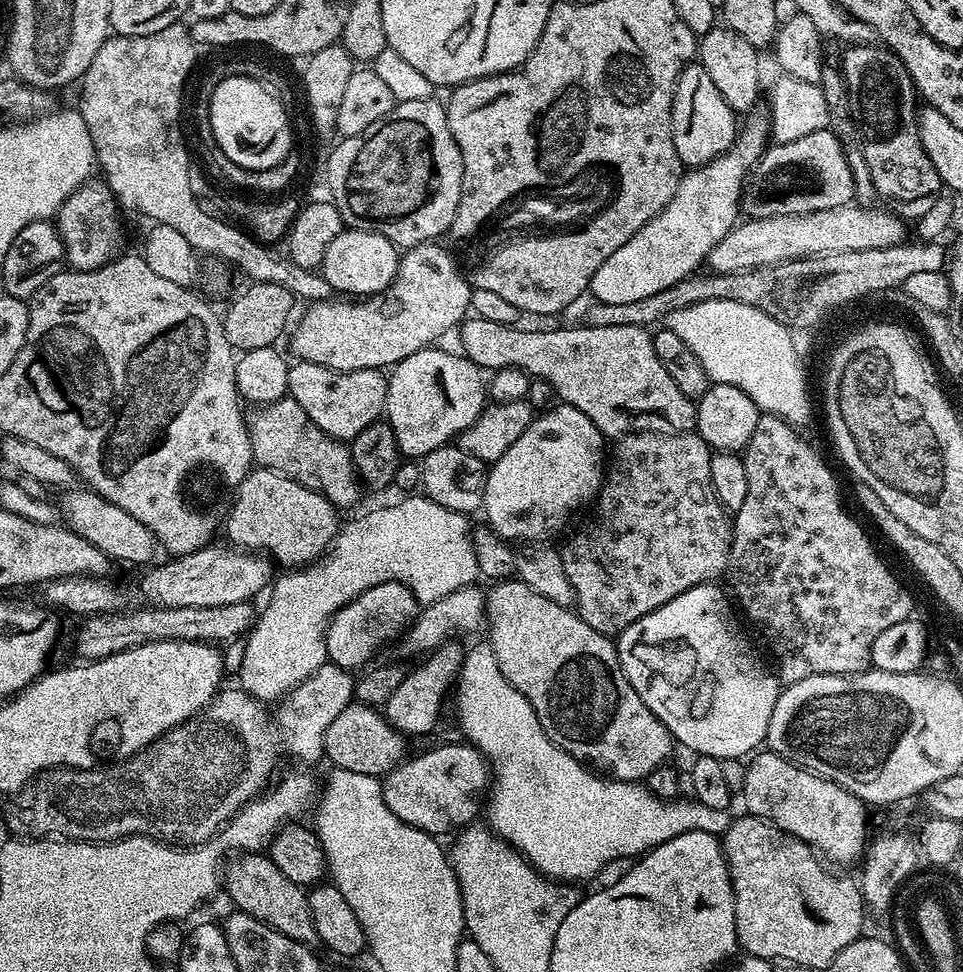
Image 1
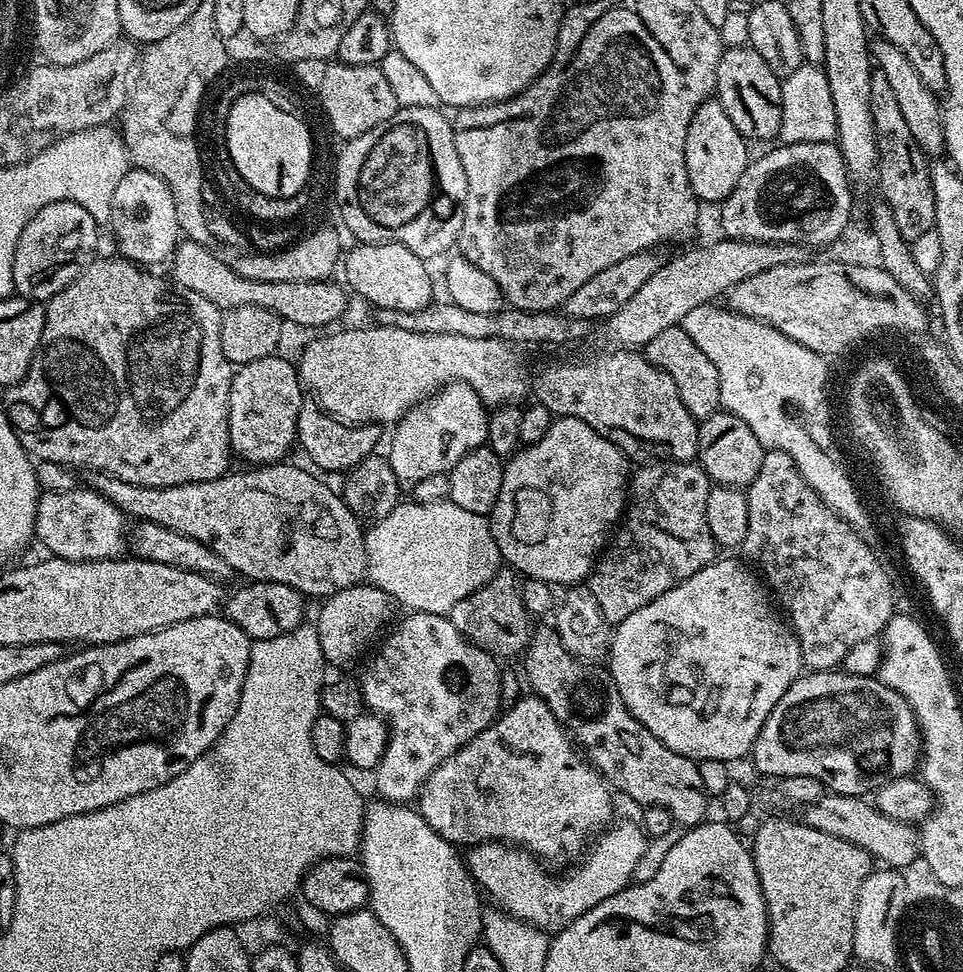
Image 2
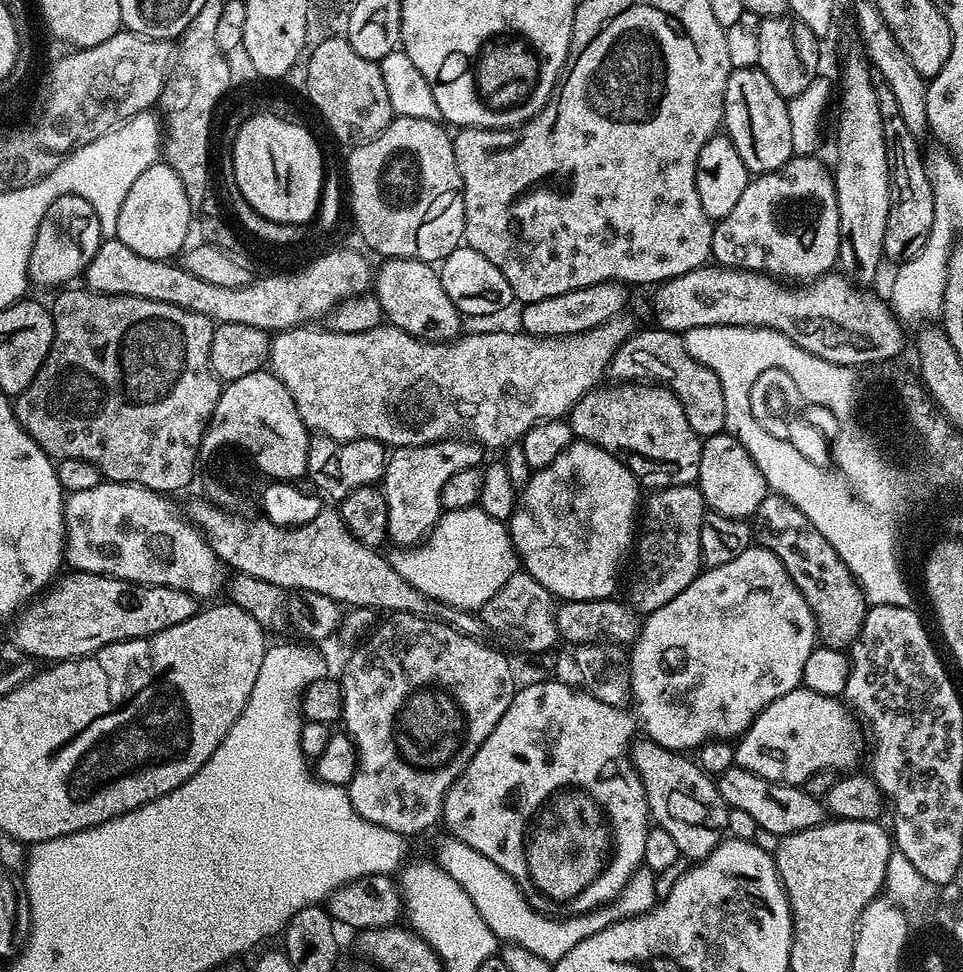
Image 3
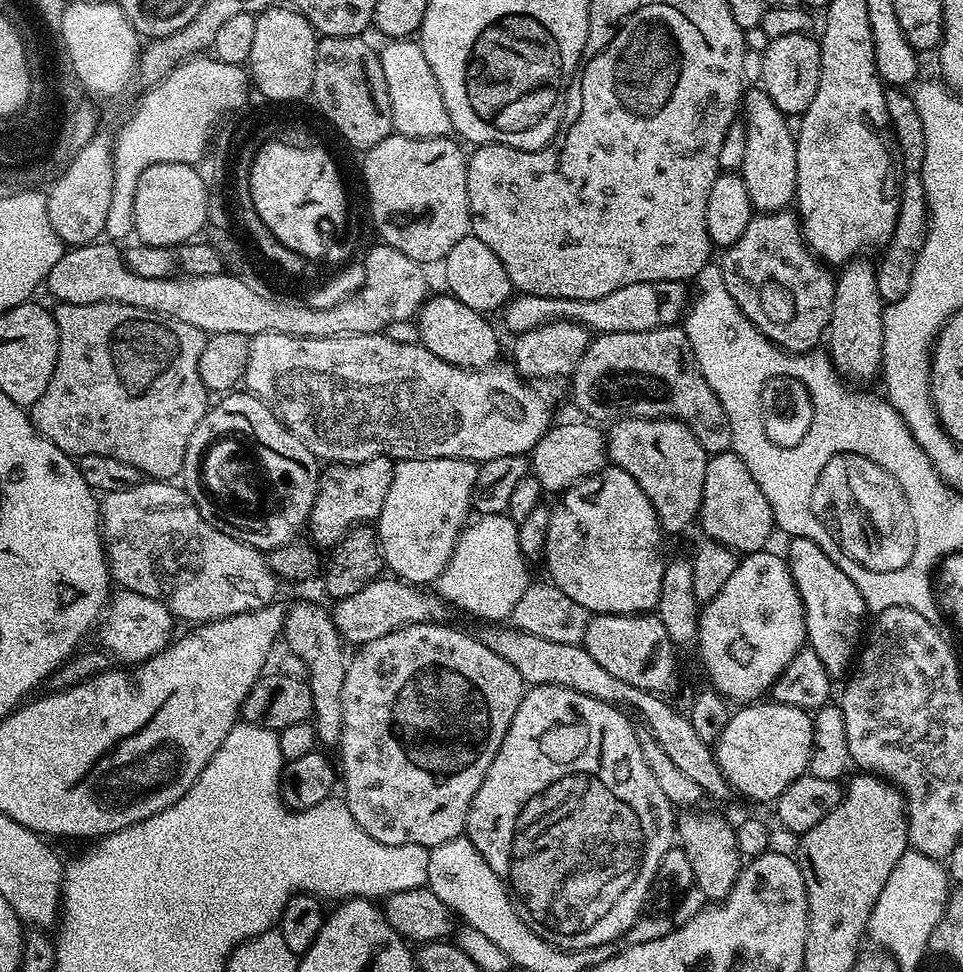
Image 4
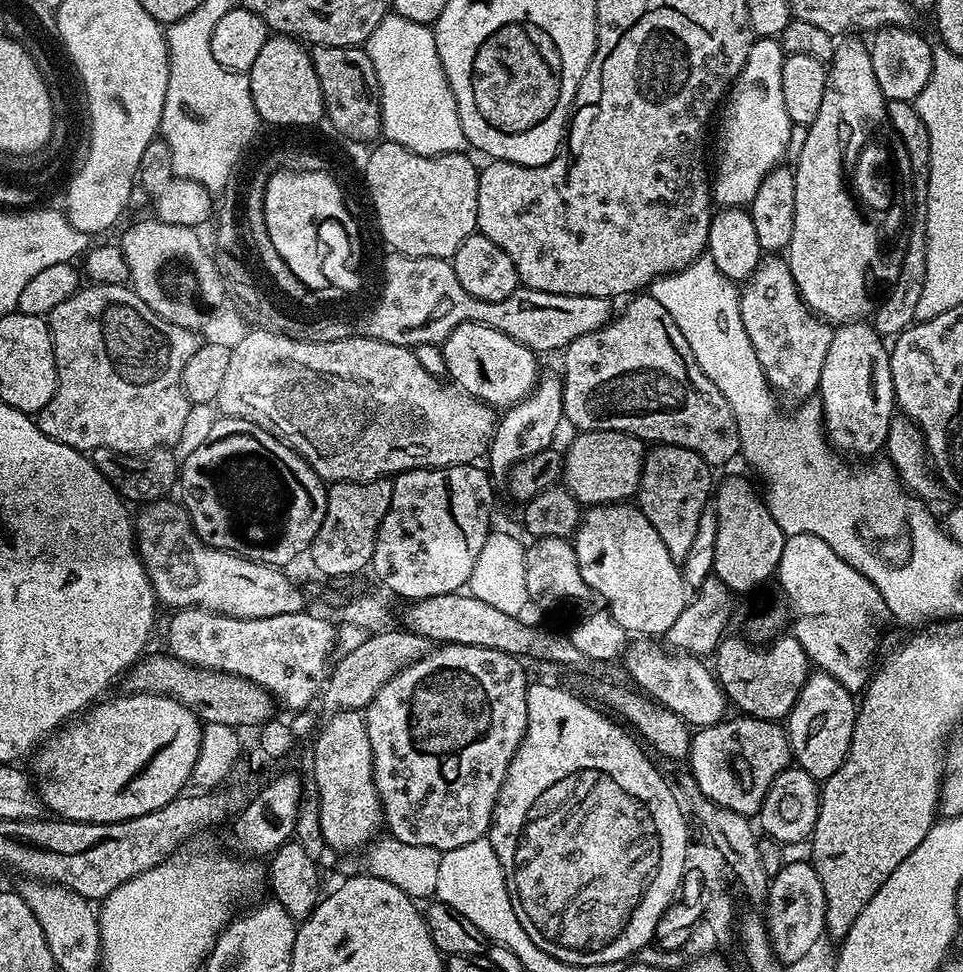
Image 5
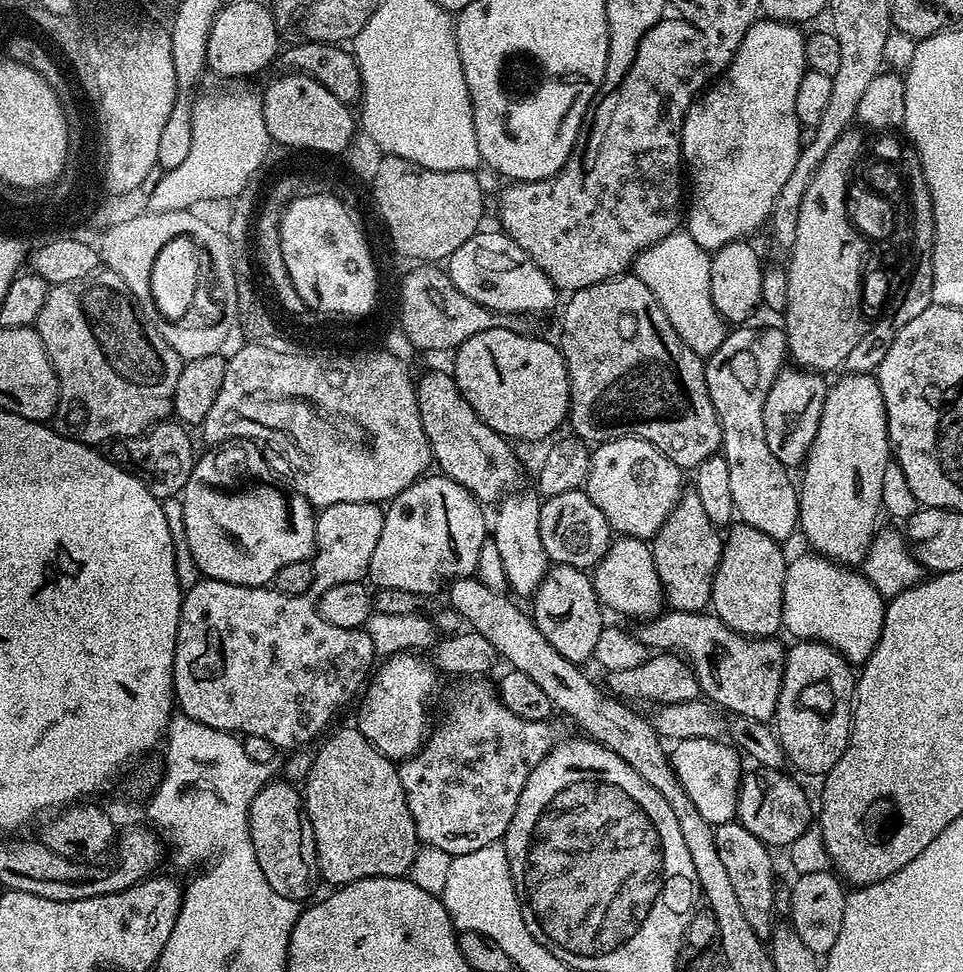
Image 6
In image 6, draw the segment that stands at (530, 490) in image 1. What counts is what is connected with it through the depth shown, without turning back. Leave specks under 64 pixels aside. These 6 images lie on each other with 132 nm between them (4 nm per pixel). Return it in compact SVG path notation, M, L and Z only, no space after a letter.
M633 536L613 539L612 545L606 550L590 577L597 598L605 609L613 608L624 616L637 616L637 621L643 622L660 615L665 607L658 566L654 566L654 554L647 540L639 540Z

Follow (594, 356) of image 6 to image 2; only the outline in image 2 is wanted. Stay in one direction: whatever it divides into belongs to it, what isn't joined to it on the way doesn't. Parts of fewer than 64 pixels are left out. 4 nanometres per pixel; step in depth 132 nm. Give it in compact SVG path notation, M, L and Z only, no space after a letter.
M683 326L662 330L655 338L650 338L650 342L642 349L642 355L654 366L666 370L670 378L674 378L674 386L678 386L678 394L686 410L690 410L697 422L721 411L722 382L718 378L718 366L706 358L706 353L694 343L690 334L686 334Z

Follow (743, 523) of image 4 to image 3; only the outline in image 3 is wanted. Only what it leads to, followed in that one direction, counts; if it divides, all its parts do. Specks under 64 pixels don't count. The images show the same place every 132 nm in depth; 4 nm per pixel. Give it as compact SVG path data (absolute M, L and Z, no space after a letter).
M727 431L709 436L702 443L702 458L698 466L698 487L704 496L705 505L711 511L735 520L755 517L758 506L770 494L762 470L754 466L754 458L746 454L746 446L738 438L729 436Z

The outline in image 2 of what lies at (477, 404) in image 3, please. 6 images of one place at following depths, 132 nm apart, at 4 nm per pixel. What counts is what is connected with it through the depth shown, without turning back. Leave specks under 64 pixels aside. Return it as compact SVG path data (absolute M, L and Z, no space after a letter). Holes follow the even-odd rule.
M719 238L713 244L700 244L677 254L673 260L665 259L634 298L630 298L614 315L607 317L608 336L613 345L633 350L643 349L662 330L683 325L690 310L719 301L730 289L738 286L762 270L770 270L783 264L799 264L805 259L805 249L799 244L767 244L753 240L729 240ZM369 326L367 328L348 328L344 332L336 332L333 336L320 336L317 340L312 340L304 348L304 353L298 359L298 371L300 382L305 389L310 391L311 399L315 400L328 415L334 419L342 421L344 424L378 424L381 426L395 425L396 421L405 416L415 404L420 404L427 400L432 393L437 392L445 384L468 384L478 394L478 398L486 406L503 406L505 404L515 404L523 401L524 395L529 395L530 384L524 381L524 372L520 369L520 356L513 345L507 344L505 340L495 340L494 338L462 338L462 334L418 334L414 330L398 330L397 328L381 328L379 326Z

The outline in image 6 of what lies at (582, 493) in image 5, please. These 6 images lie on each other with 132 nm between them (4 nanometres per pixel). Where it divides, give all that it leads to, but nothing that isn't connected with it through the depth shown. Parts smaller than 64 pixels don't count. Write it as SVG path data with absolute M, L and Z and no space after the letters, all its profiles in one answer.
M637 436L607 440L595 445L591 453L590 470L583 487L590 502L606 514L613 533L651 541L681 498L681 468L650 442Z

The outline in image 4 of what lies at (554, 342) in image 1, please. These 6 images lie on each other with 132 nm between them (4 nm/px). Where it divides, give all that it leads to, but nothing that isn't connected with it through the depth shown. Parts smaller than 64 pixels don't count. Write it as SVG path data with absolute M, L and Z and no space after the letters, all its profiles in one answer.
M626 418L615 421L607 429L608 460L642 486L646 498L654 506L665 533L680 532L700 514L702 490L706 482L706 466L710 455L680 420L647 420Z

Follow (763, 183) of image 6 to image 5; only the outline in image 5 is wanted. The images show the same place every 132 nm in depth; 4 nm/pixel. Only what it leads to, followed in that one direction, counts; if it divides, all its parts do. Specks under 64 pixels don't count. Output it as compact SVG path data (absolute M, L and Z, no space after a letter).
M753 39L746 66L742 66L723 101L718 116L720 145L716 148L716 168L714 164L714 179L711 181L712 198L717 205L725 208L751 205L766 174L775 170L788 152L794 125L790 114L786 114L786 101L782 99L785 55L779 39Z

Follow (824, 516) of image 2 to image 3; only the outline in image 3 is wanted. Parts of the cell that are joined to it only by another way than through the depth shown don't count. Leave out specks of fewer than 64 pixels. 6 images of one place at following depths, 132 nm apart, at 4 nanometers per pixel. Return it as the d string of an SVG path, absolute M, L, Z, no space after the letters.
M769 494L762 506L758 506L754 517L754 536L759 547L778 554L794 586L798 586L802 598L806 598L806 606L810 606L816 619L819 643L826 648L847 649L862 630L864 613L870 605L864 599L860 583L854 574L850 574L842 558L838 558L834 546L830 546L830 542L826 542L826 538L814 530L810 518L806 518L802 510L775 494Z

